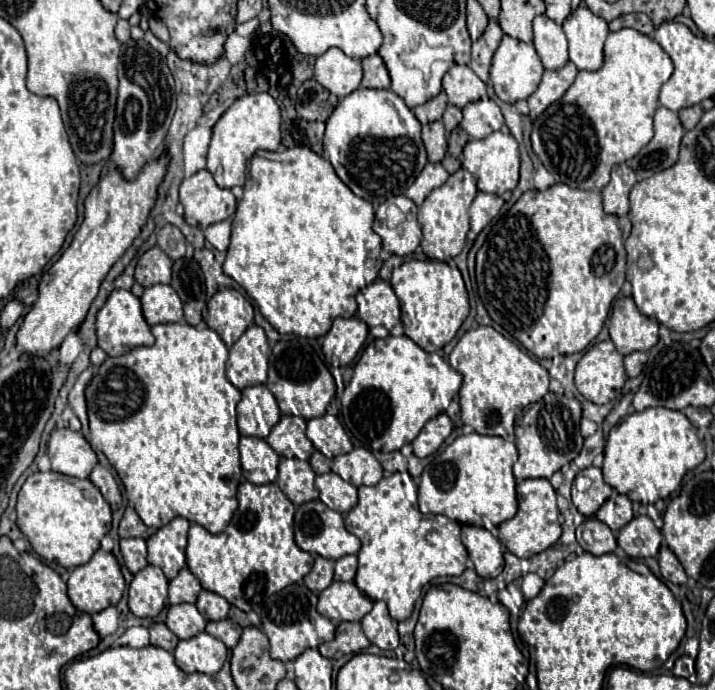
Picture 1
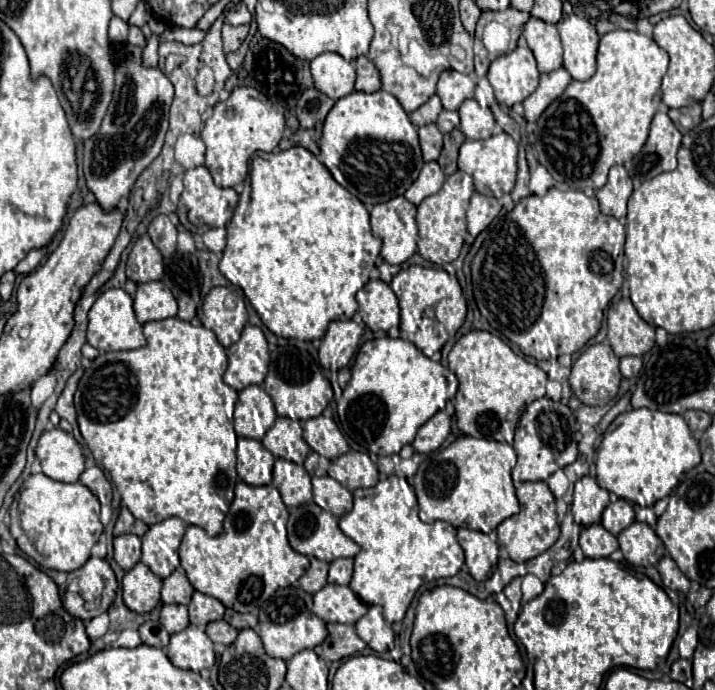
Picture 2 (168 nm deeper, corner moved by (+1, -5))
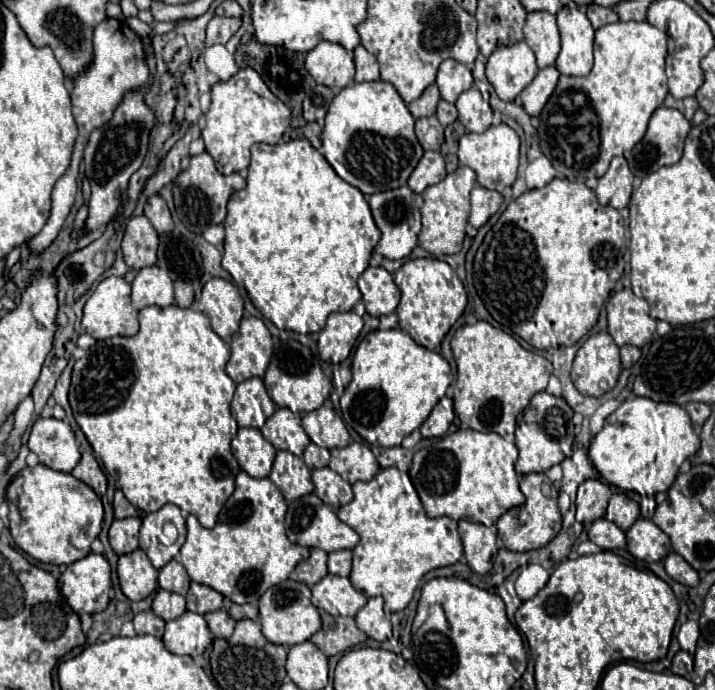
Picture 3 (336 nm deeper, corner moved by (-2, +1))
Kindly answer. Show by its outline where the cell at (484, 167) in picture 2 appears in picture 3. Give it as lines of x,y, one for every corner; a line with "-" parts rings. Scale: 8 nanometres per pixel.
507,124
491,126
481,134
465,134
459,140
459,164
469,166
477,174
477,182
487,190
503,190
505,186
511,186
517,178
519,168
519,136
513,128

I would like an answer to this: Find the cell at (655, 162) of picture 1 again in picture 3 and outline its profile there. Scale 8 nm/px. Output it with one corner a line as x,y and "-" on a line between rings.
659,106
651,120
649,120
649,130
647,134
643,136
643,140
631,150
631,156
627,156
629,160
629,168
635,176
643,178
645,174
651,174
663,166
671,166
675,164
681,154
683,154
683,142
689,134
689,128
691,124
685,120
685,116
679,112
679,110
673,110
673,108
667,108
667,106

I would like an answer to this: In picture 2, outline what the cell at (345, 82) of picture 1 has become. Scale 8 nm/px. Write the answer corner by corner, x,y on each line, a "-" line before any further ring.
324,52
310,62
314,86
326,96
338,100
354,90
356,70
336,52

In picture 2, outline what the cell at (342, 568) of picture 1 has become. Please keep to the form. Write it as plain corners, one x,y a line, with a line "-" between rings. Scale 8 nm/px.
338,558
330,564
328,582
330,584
350,584
352,578
352,560
350,558

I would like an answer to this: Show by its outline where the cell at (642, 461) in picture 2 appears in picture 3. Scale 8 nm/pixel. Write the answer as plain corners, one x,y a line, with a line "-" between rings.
637,396
625,400
605,420
603,430
591,440
589,458
605,482
641,496
655,496
657,492
669,490
683,460
693,456
699,446
699,436
679,404
653,402
651,398

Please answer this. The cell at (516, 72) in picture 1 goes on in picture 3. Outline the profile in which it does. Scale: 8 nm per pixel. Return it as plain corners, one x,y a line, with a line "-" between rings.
525,42
499,46
487,62
487,80
501,100
515,100
537,76
533,50

